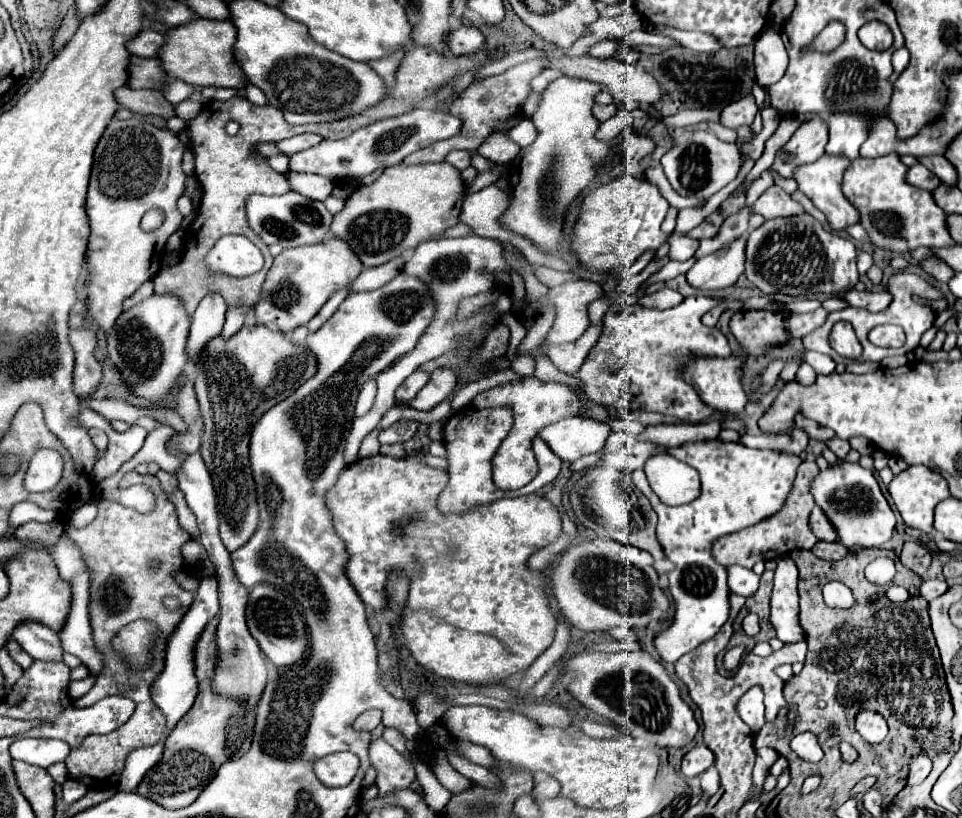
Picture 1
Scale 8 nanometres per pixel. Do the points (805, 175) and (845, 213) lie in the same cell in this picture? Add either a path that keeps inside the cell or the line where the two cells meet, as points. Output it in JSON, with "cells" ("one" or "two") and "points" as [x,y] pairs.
{"cells":"one","points":[[843,208]]}

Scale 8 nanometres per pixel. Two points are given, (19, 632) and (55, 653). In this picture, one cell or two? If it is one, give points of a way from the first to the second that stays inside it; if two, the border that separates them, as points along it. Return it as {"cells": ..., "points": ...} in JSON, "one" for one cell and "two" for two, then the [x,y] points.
{"cells":"one","points":[[36,646]]}

